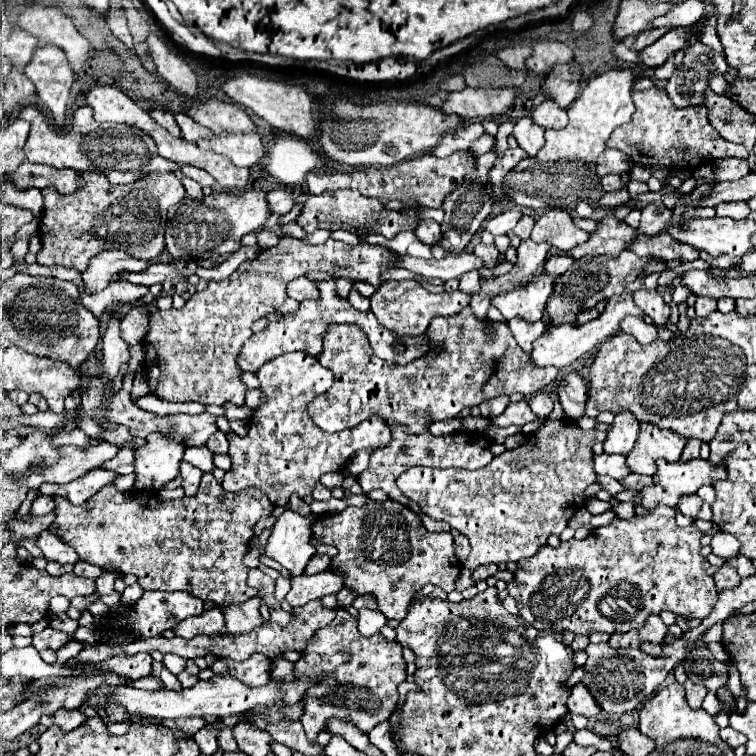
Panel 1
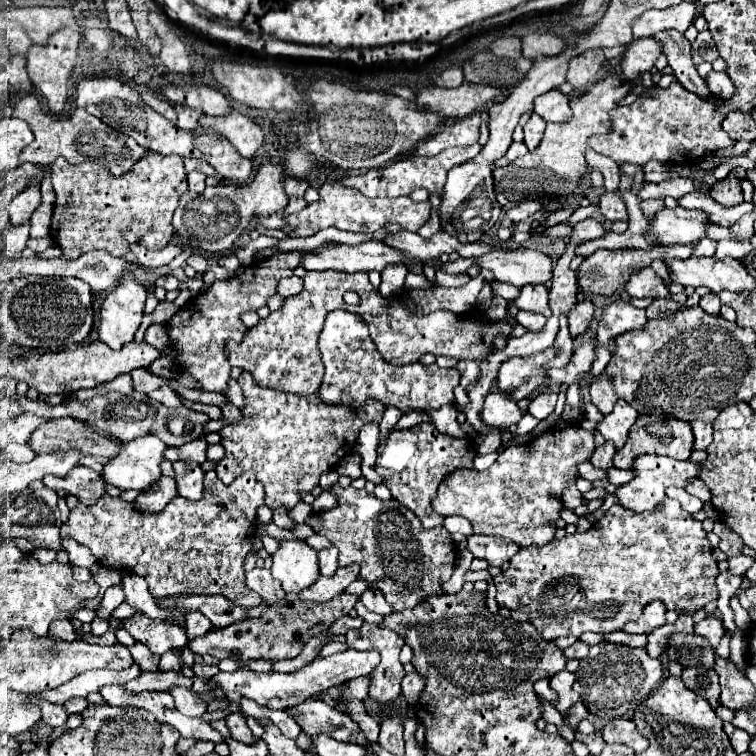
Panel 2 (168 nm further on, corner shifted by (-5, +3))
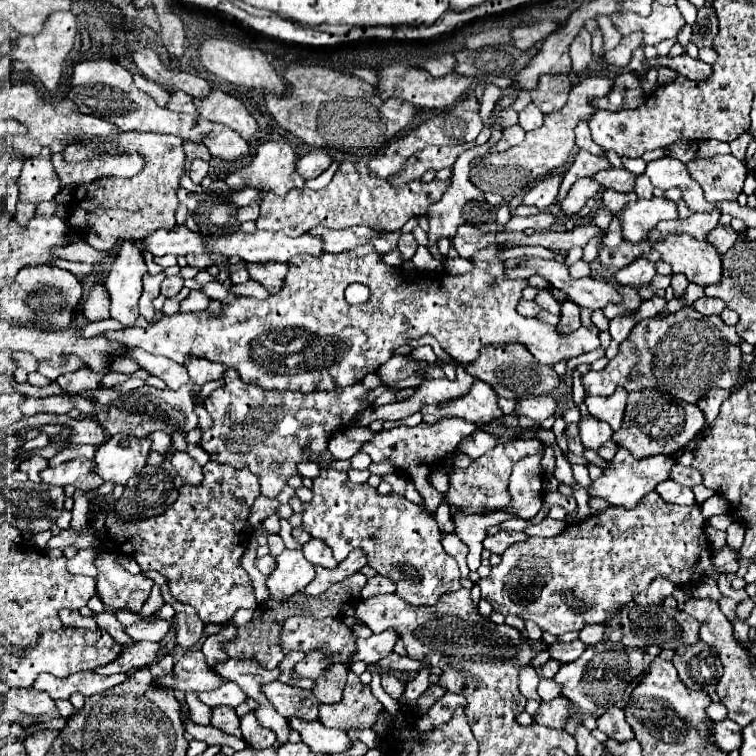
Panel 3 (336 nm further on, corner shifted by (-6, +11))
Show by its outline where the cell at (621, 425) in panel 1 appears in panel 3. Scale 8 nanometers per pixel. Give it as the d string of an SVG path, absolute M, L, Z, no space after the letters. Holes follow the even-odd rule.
M617 389L609 397L587 397L585 403L587 403L589 413L595 419L609 423L613 431L621 429L623 417L625 417L625 407L627 407L627 391L625 389Z

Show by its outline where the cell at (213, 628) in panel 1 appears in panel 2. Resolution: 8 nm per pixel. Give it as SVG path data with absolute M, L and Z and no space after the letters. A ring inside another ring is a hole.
M134 615L124 621L124 627L154 655L162 655L174 647L182 649L182 645L186 645L186 631L180 625L168 621L156 621L146 615Z

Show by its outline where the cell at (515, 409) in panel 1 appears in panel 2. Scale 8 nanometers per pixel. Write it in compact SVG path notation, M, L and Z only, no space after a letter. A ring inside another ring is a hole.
M488 393L484 399L484 407L480 413L480 419L488 427L496 429L508 429L510 425L518 423L522 419L522 411L518 409L518 403L502 393Z

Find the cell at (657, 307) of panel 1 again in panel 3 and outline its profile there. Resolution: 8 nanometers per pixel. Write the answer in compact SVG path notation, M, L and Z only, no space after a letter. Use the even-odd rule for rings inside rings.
M639 257L637 261L633 261L631 265L627 265L625 269L617 271L617 281L621 285L629 285L629 287L643 287L649 285L651 279L657 275L655 263L647 261L645 257Z

